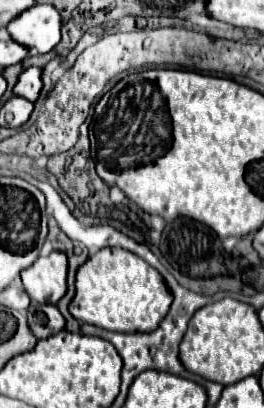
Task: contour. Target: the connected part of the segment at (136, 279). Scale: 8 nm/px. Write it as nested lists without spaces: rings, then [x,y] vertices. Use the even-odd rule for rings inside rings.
[[[104,248],[78,268],[70,314],[76,320],[114,332],[152,332],[168,314],[170,304],[172,294],[150,264],[128,250]]]

